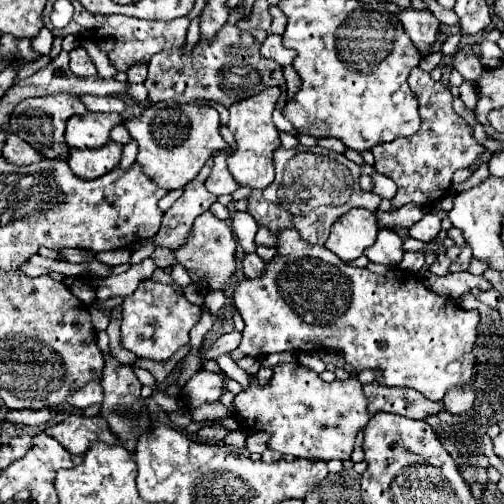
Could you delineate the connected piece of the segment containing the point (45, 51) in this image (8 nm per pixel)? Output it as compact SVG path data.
M43 28L43 30L31 40L31 48L35 48L35 52L41 54L41 56L49 56L51 44L53 44L53 34L51 34L47 28Z

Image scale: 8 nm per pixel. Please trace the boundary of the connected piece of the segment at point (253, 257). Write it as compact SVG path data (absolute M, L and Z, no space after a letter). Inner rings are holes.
M245 254L243 272L247 278L261 278L265 274L265 262L257 254Z

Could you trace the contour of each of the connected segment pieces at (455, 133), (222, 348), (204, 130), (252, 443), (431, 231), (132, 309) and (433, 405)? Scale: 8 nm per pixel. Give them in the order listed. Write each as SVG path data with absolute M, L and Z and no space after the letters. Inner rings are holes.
M413 68L409 76L409 86L419 98L421 128L417 134L389 144L379 144L373 148L375 170L389 176L397 184L397 194L391 200L391 206L397 210L409 202L421 206L433 206L451 186L451 176L459 168L469 168L485 148L473 138L469 124L453 110L453 96L449 86L433 82L427 72Z
M227 332L227 334L223 334L223 336L219 336L209 348L205 348L205 350L201 350L199 352L199 358L201 358L201 364L203 362L207 362L207 360L217 360L221 354L227 354L227 352L231 352L233 348L237 348L237 344L241 342L241 334L239 332Z
M157 102L139 116L123 122L133 140L137 140L137 164L163 190L179 190L187 186L213 156L213 152L229 148L219 132L219 114L215 108L179 102Z
M253 432L247 436L247 450L255 452L255 454L263 454L267 450L267 442L269 442L269 434L267 432Z
M429 212L409 228L409 236L415 240L421 240L421 242L429 242L439 234L439 230L441 230L441 218L437 214Z
M143 280L137 290L125 296L121 312L121 346L131 350L139 358L169 360L183 344L190 340L190 330L197 324L201 310L191 304L173 286L159 284L155 280Z
M379 382L363 384L369 416L377 412L391 412L413 420L425 420L428 416L445 410L443 401L425 400L417 390L411 388L389 388Z

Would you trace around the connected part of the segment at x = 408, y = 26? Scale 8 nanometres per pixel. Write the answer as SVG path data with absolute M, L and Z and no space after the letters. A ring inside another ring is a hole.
M415 8L401 10L397 18L403 24L407 36L421 52L421 56L431 54L431 46L439 32L439 20L429 10L415 10Z

